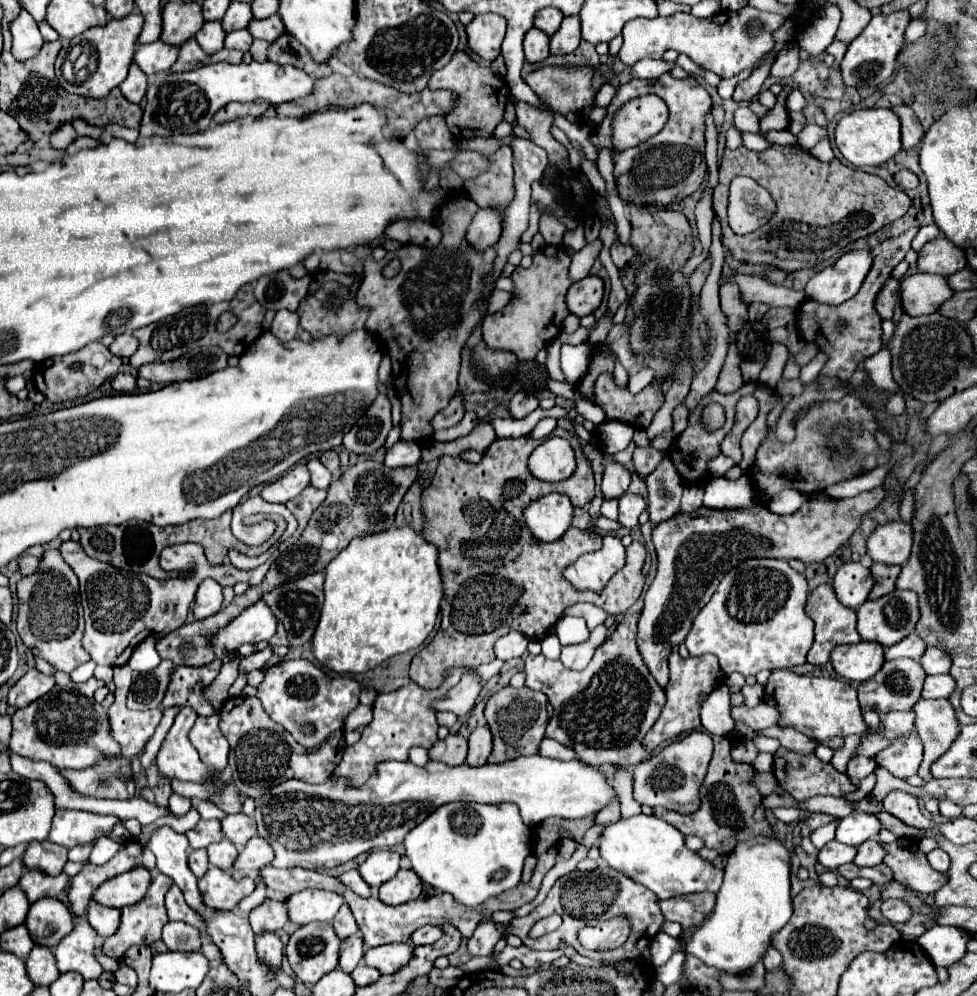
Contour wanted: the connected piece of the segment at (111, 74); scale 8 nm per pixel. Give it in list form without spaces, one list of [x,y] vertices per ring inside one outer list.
[[[132,13],[124,19],[110,19],[104,27],[94,27],[90,31],[84,31],[82,35],[76,35],[70,39],[70,43],[82,43],[82,53],[86,55],[92,55],[88,57],[90,61],[86,63],[84,69],[88,69],[88,77],[78,77],[76,79],[66,79],[64,77],[64,61],[70,59],[72,53],[68,51],[60,51],[58,53],[58,59],[56,59],[56,77],[58,81],[62,83],[62,87],[68,91],[68,93],[76,93],[76,95],[84,95],[84,97],[106,97],[114,87],[118,87],[126,75],[128,75],[128,67],[132,63],[132,57],[134,57],[134,51],[136,51],[136,39],[140,35],[140,29],[144,25],[144,17],[140,13]]]

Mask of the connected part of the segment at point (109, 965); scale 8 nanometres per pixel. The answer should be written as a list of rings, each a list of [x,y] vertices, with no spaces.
[[[100,945],[96,947],[96,959],[102,965],[102,969],[110,971],[110,973],[114,973],[118,967],[124,965],[124,957],[108,957],[108,955],[104,955],[104,951],[102,951]]]

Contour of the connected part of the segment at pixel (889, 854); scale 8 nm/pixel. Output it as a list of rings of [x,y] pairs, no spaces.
[[[902,837],[894,843],[880,843],[886,851],[884,863],[894,871],[894,879],[904,883],[916,893],[936,893],[940,886],[947,883],[944,874],[934,871],[924,853],[918,847],[920,839]]]

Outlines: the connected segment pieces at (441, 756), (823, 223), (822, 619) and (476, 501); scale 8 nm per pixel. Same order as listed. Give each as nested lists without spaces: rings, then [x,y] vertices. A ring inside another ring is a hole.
[[[448,735],[444,741],[436,741],[428,749],[428,757],[432,761],[440,761],[450,767],[462,765],[466,759],[466,753],[468,753],[468,741],[460,735]]]
[[[780,145],[770,147],[762,153],[750,151],[746,147],[724,149],[722,161],[720,161],[720,183],[714,191],[714,213],[718,213],[718,219],[720,219],[720,225],[722,225],[722,245],[732,253],[732,257],[738,259],[738,261],[746,261],[746,263],[768,263],[768,265],[774,265],[774,267],[788,271],[788,273],[800,271],[800,269],[806,269],[806,267],[814,267],[820,261],[824,261],[828,257],[828,253],[836,255],[848,243],[876,233],[884,225],[906,215],[910,203],[912,201],[904,191],[890,187],[878,175],[870,175],[870,173],[864,173],[864,171],[846,167],[838,159],[832,159],[830,163],[822,163],[816,157],[812,157],[810,153],[802,151],[800,147],[780,147]],[[734,175],[752,177],[758,185],[768,189],[768,193],[776,201],[774,217],[766,225],[762,225],[760,229],[756,229],[754,233],[748,233],[748,235],[730,233],[728,219],[726,219],[728,185],[734,179]],[[790,223],[796,223],[796,229],[792,231],[792,235],[790,235]]]
[[[820,585],[810,593],[806,613],[816,623],[816,639],[808,651],[808,663],[824,665],[830,661],[830,653],[836,645],[860,641],[856,631],[856,611],[844,607],[836,599],[832,585]]]
[[[530,435],[496,439],[478,465],[460,457],[440,459],[430,485],[422,491],[422,513],[426,517],[422,535],[428,543],[438,547],[438,567],[444,587],[440,603],[442,623],[438,635],[430,643],[430,651],[438,655],[430,657],[432,661],[428,663],[418,655],[410,663],[410,679],[420,687],[438,687],[442,681],[434,679],[444,679],[450,667],[476,667],[490,663],[494,659],[494,641],[510,631],[518,631],[528,639],[544,639],[562,617],[564,609],[574,603],[588,601],[612,615],[620,615],[640,597],[644,589],[644,575],[640,569],[646,559],[646,549],[640,541],[632,541],[626,547],[626,565],[612,575],[600,593],[578,593],[562,577],[562,571],[582,553],[598,551],[602,545],[600,535],[570,527],[560,539],[542,543],[534,541],[526,527],[522,509],[536,501],[536,489],[539,489],[539,498],[558,492],[568,495],[572,503],[580,507],[590,503],[595,496],[590,461],[586,459],[578,437],[570,437],[570,443],[576,449],[578,469],[560,483],[546,483],[530,473],[528,457],[538,447],[538,441]],[[454,611],[462,611],[462,615],[456,615]],[[444,635],[454,639],[448,643],[444,641]]]

